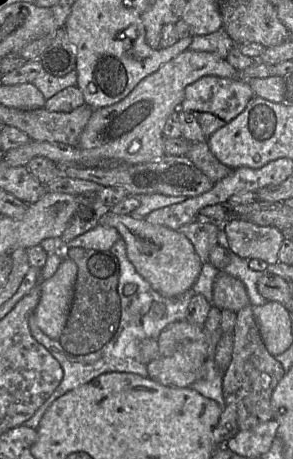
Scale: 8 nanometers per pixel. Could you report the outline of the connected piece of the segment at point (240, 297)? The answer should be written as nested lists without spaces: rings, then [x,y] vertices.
[[[220,273],[213,284],[213,305],[237,313],[251,305],[245,285],[238,278]]]

